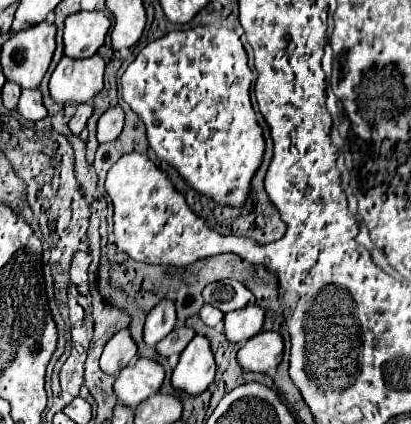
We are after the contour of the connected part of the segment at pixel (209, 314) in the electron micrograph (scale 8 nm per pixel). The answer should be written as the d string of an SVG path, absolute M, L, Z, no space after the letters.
M205 304L205 306L199 310L199 318L201 318L207 326L217 326L217 324L221 324L221 320L223 320L223 312L217 310L217 308L211 306L211 304Z

